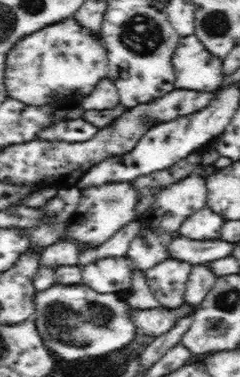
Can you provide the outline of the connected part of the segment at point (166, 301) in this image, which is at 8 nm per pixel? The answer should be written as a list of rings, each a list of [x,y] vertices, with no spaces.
[[[169,257],[145,271],[152,295],[164,308],[179,308],[184,303],[184,291],[192,266]]]

